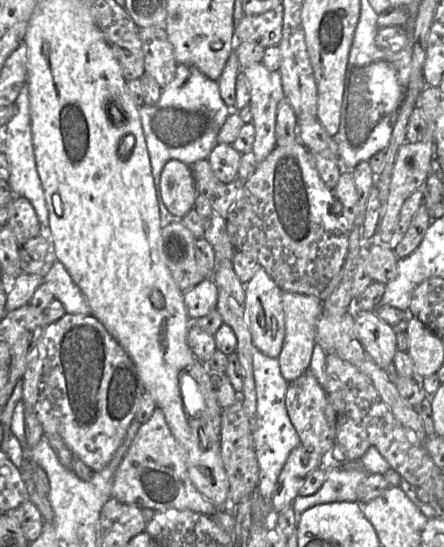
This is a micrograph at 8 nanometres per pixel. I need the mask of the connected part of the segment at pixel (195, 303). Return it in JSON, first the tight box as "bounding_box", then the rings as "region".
{"bounding_box":[183,277,218,320],"region":[[[206,277],[185,292],[183,297],[190,320],[197,320],[216,309],[218,288],[212,277]]]}

